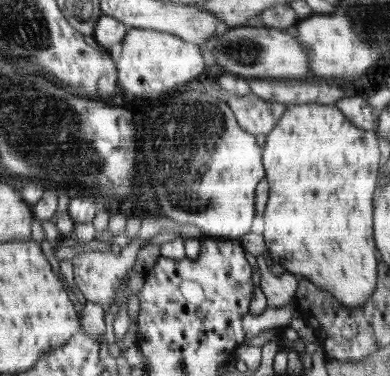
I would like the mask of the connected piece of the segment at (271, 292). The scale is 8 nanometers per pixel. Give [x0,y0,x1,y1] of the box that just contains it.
[256,256,298,307]

